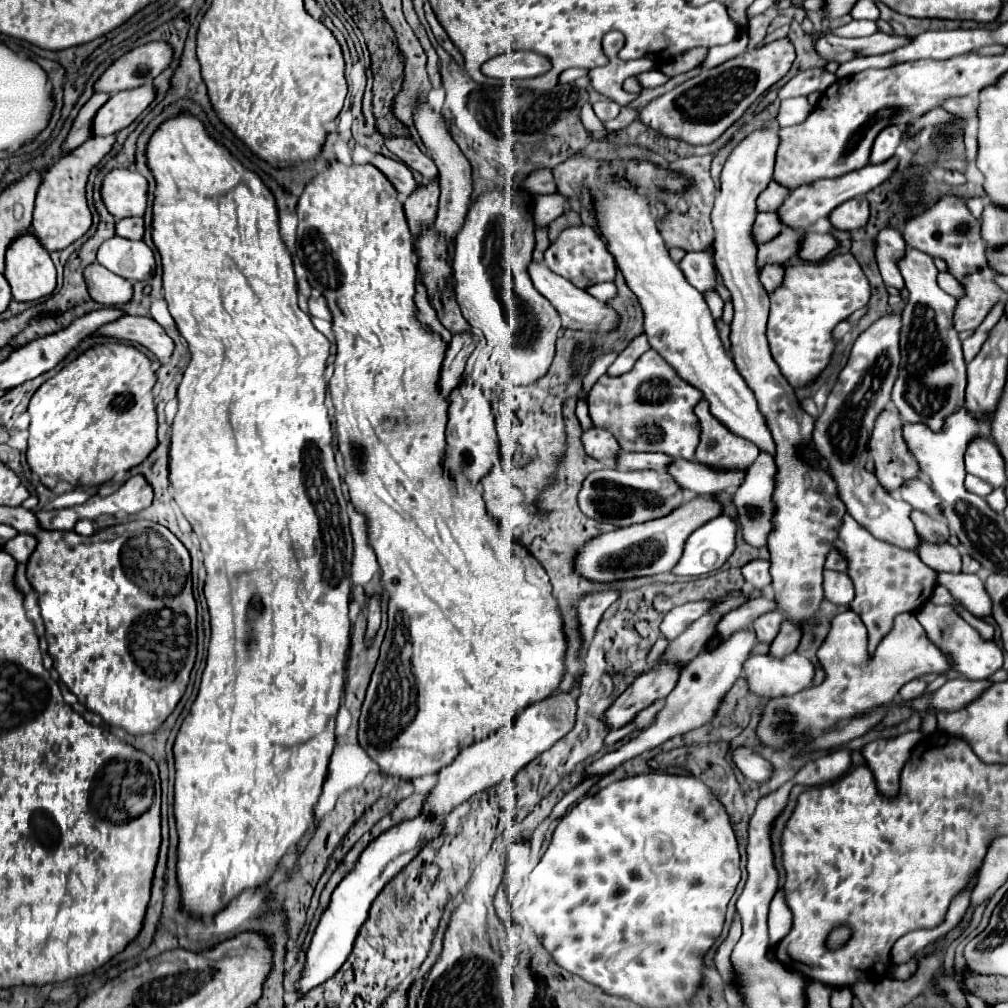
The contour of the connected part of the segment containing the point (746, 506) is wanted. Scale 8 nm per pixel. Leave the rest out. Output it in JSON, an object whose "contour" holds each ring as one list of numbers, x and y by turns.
{"contour":[[760,451,758,459,746,469,744,483,734,493,734,505,738,511,738,525,744,533,744,539,754,547,766,545,766,537,772,529,772,523,770,523,770,519,774,515,772,493,774,493,774,459,770,453]]}

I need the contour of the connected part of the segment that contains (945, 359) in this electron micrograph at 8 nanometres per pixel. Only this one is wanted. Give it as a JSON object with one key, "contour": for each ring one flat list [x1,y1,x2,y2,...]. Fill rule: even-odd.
{"contour":[[908,247,904,257,898,261,898,269,906,281,910,299,902,313,902,361,898,379,892,389,892,403,900,411,902,419,910,423,926,423,932,431,938,431,946,417,950,417,964,405,966,361,962,355,962,343,952,323,956,299,948,293,942,293,942,289,938,287,938,269,930,255],[916,371,926,373,916,377]]}

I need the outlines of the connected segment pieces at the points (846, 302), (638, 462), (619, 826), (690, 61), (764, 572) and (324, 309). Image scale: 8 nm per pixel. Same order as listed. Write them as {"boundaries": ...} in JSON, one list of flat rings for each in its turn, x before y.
{"boundaries":[[[852,253,834,255,818,265,800,263,796,267,786,267,782,285,770,293,766,337,774,361,794,389,814,383,828,367,836,347,832,337,834,327,848,319,856,309,868,305,868,299,870,283]],[[620,453,618,455,618,467,620,469,654,469,654,471,666,471,670,465,668,455,664,453]],[[646,773,628,777,616,783,610,783,596,795,584,797,568,815,560,819,552,833,550,847,546,849,544,857,532,871,530,879,532,883,532,897,526,907,528,921,542,941,542,945,550,951,554,961,568,969,574,975,580,975,588,983,594,983,608,991,610,995,624,997,634,1001,642,1007,672,1007,682,1005,686,999,694,995,702,981,702,965,704,955,712,949,716,939,720,937,724,929,726,919,726,907,732,899,738,883,740,883,740,855,738,855,738,841,734,835,734,829,730,825,730,819,726,815,724,805,714,797,714,793,696,777,692,775,670,775,670,773]],[[704,47,690,49,690,51,686,51,686,53,674,57,674,59,672,59,670,63,666,63,664,69,660,69,660,71,664,71,666,77,674,77,674,75,680,75,680,73,686,73,686,71,698,67,698,65,704,61,706,53,708,53,708,51,706,51]],[[754,559,754,561,746,563,740,569,740,573,742,573,744,581,754,585,756,589,762,589,762,587,766,587,772,581,772,577,770,577,770,563,764,561,764,559]],[[320,295,320,297,310,297,308,307,310,307,310,313,312,313,314,317,322,317,322,319,332,321,332,313,330,313,330,309,328,309,328,305,326,305,326,299,324,299,322,295]]]}

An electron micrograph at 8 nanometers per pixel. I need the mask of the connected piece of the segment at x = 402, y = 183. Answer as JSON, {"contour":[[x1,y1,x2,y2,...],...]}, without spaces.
{"contour":[[374,155,372,165,378,167,390,179,390,183,398,189,398,193,412,195,420,187,420,183,416,183,416,179,412,177,412,171,402,161,394,161,384,155]]}

